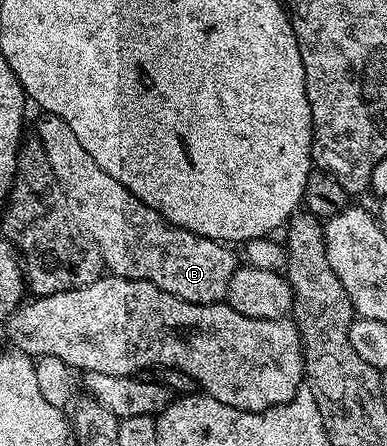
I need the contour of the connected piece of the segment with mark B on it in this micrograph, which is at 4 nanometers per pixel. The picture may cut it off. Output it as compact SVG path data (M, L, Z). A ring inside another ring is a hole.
M44 114L37 138L53 165L53 173L70 201L73 213L85 233L101 249L103 266L110 274L123 279L149 281L173 297L190 303L222 303L237 261L230 246L218 239L206 239L173 225L161 213L145 205L121 181L113 181L85 149L61 117Z

